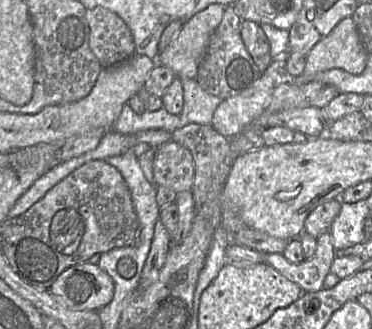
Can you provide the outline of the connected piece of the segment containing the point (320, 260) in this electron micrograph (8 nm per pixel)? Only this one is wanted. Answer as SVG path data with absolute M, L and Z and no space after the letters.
M328 230L316 239L316 250L311 258L301 263L292 263L282 253L264 253L264 263L274 267L307 293L323 288L324 279L331 272L331 265L336 255L338 253Z

